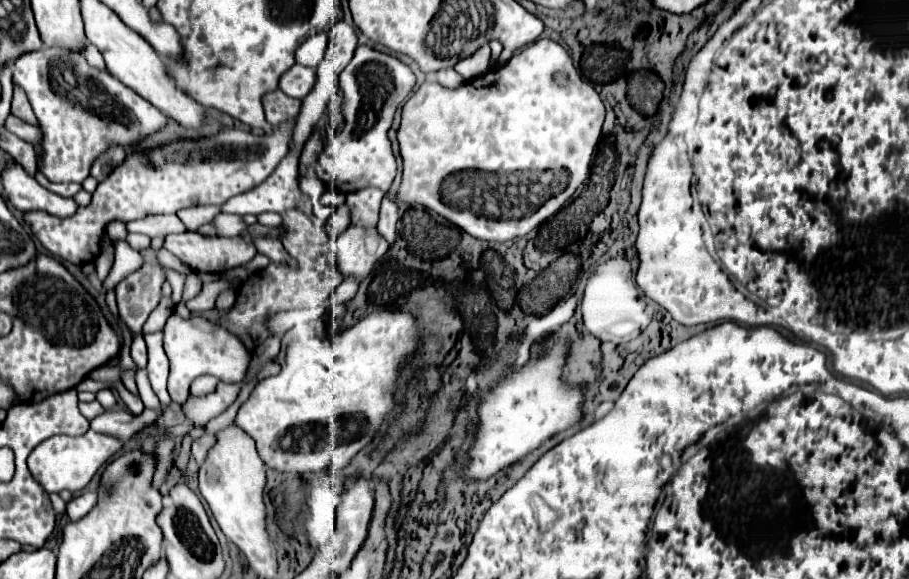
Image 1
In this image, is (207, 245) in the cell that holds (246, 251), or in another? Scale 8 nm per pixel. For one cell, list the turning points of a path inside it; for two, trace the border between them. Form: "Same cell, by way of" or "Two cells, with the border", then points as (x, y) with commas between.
Same cell, by way of (229, 249)

